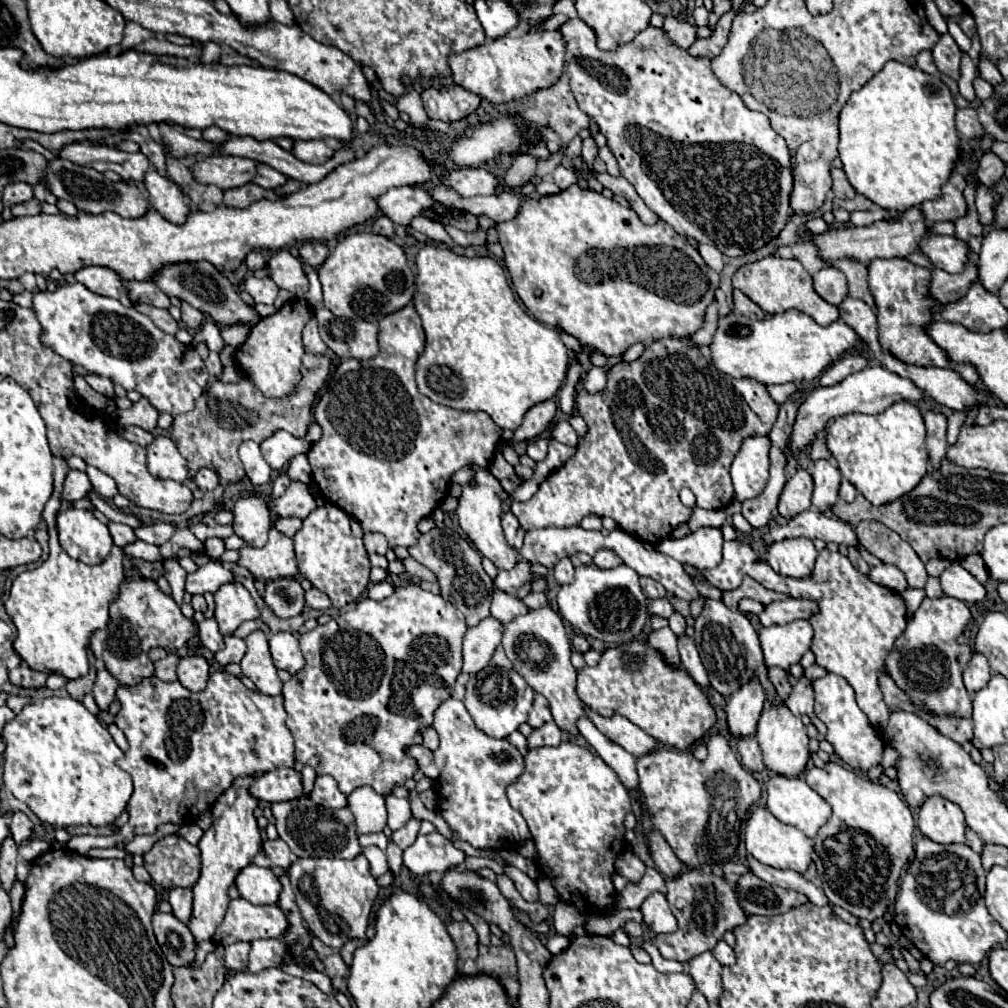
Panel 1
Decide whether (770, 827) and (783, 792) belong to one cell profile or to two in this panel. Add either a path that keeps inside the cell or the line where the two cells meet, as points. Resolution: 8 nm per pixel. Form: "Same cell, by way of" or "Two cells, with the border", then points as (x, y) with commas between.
Two cells, with the border (763, 804), (780, 822), (795, 826), (798, 830), (804, 832), (808, 838), (813, 839)

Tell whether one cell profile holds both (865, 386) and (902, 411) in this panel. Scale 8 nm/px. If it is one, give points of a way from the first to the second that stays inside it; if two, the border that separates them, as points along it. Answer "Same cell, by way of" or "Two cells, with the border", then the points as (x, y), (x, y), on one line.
Two cells, with the border (826, 424), (831, 419), (844, 417), (851, 413), (879, 414), (884, 412), (888, 406), (900, 400), (913, 402)

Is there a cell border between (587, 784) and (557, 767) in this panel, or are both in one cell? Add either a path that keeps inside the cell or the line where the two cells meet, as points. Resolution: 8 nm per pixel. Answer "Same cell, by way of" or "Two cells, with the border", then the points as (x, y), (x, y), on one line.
Same cell, by way of (574, 783), (565, 775)

